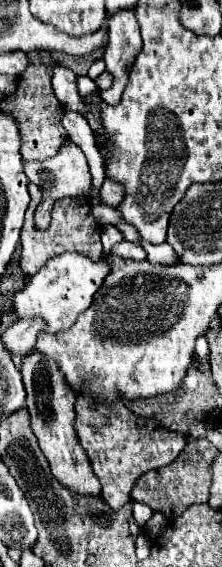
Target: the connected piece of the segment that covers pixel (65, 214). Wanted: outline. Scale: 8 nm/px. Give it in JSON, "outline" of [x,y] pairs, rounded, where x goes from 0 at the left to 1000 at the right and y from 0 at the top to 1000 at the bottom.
{"outline":[[[131,323],[131,340],[140,340],[140,358],[131,369],[113,376],[113,393],[95,404],[95,474],[113,478],[113,485],[158,485],[230,453],[248,453],[257,446],[293,446],[293,443],[347,443],[365,450],[392,450],[428,460],[446,460],[464,453],[464,436],[455,436],[455,397],[428,393],[401,362],[365,362],[347,351],[311,354],[311,358],[248,358],[239,365],[239,390],[221,397],[212,407],[176,407],[158,404],[149,393],[149,372],[176,362],[176,333],[167,326]]]}

